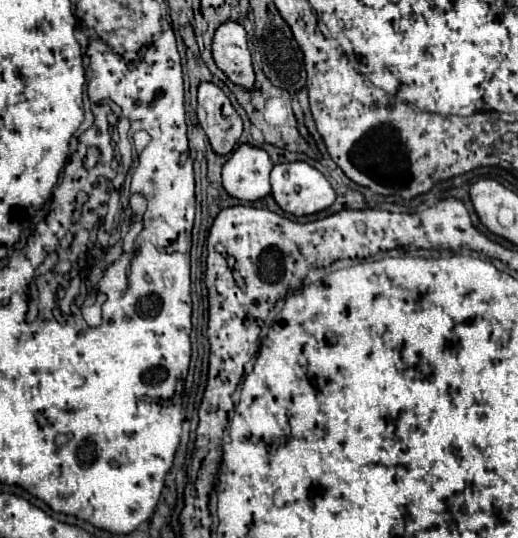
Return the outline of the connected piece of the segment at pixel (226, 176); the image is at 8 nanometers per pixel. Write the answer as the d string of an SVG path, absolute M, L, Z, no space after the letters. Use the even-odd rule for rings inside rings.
M242 143L230 153L222 167L222 185L240 201L256 201L270 195L270 155L254 145Z

